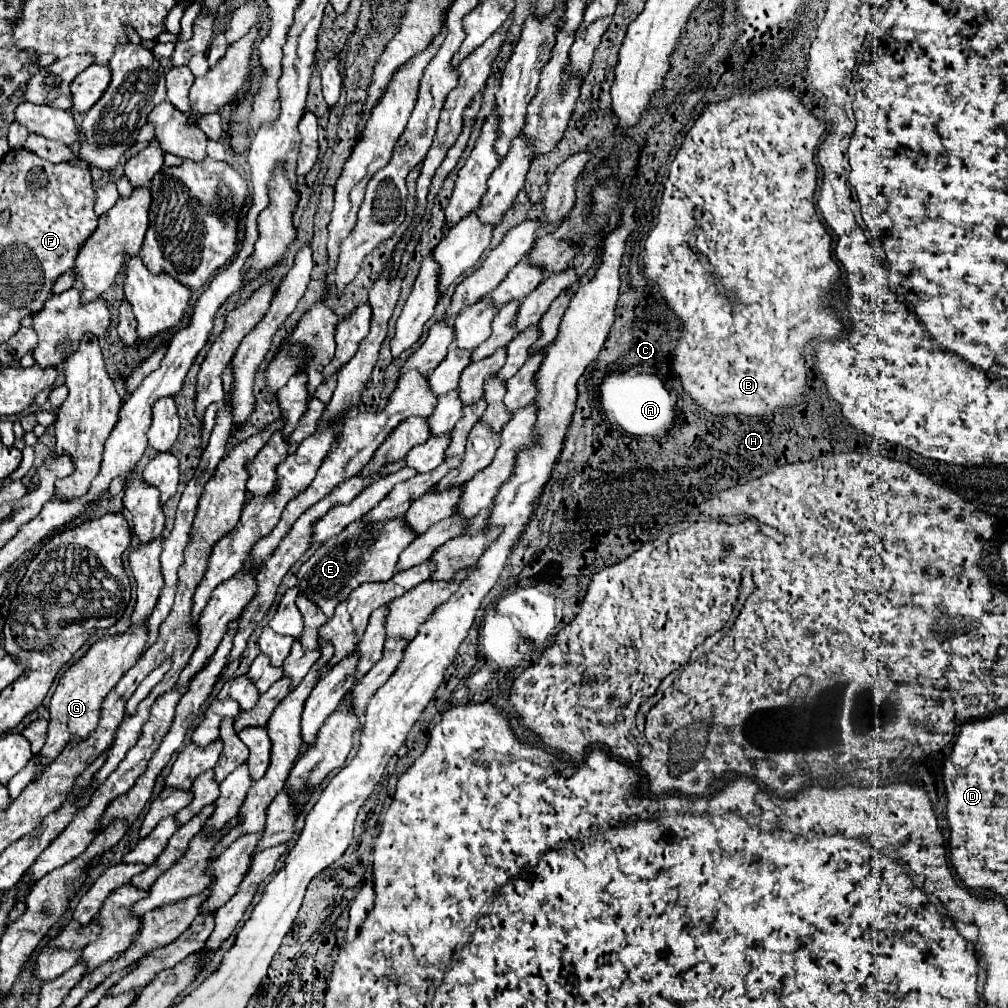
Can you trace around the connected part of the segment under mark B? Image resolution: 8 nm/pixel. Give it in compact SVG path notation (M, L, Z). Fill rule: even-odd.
M784 86L764 88L760 92L736 92L732 98L710 104L704 108L692 130L686 134L680 152L676 154L670 176L664 188L662 206L658 214L658 224L652 228L646 240L646 266L644 274L656 280L660 292L664 294L668 306L678 314L682 324L680 344L675 348L672 370L680 376L684 390L710 414L744 414L744 416L762 416L778 408L792 406L800 400L806 388L806 360L804 346L810 340L830 340L838 338L842 332L842 322L832 308L826 308L824 302L830 298L830 288L840 280L840 268L832 258L832 238L818 220L814 206L814 190L818 170L814 164L814 150L818 140L824 134L824 122L812 116L802 104L800 96Z

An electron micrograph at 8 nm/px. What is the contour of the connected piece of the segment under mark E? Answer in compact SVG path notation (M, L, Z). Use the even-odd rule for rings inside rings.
M396 516L394 520L386 522L356 520L354 524L346 526L346 532L326 540L326 544L322 544L310 556L310 560L302 564L298 572L298 586L302 588L302 594L310 596L310 600L314 600L322 612L332 618L336 606L360 584L390 580L396 572L398 556L416 536L418 534L414 534L414 530L406 524L404 516Z

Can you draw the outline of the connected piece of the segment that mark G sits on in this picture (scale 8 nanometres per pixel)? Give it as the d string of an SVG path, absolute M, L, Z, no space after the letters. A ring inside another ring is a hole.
M128 628L128 632L122 636L102 638L98 644L94 644L84 654L84 658L80 662L76 662L70 670L64 672L64 676L60 678L60 684L50 700L50 706L48 706L52 718L50 718L50 726L48 726L46 744L34 756L34 762L36 762L34 780L38 780L42 776L42 772L48 768L48 764L54 762L72 740L86 740L86 736L98 726L102 700L118 684L118 680L126 674L126 670L138 662L138 658L144 652L146 638L148 638L146 628Z

